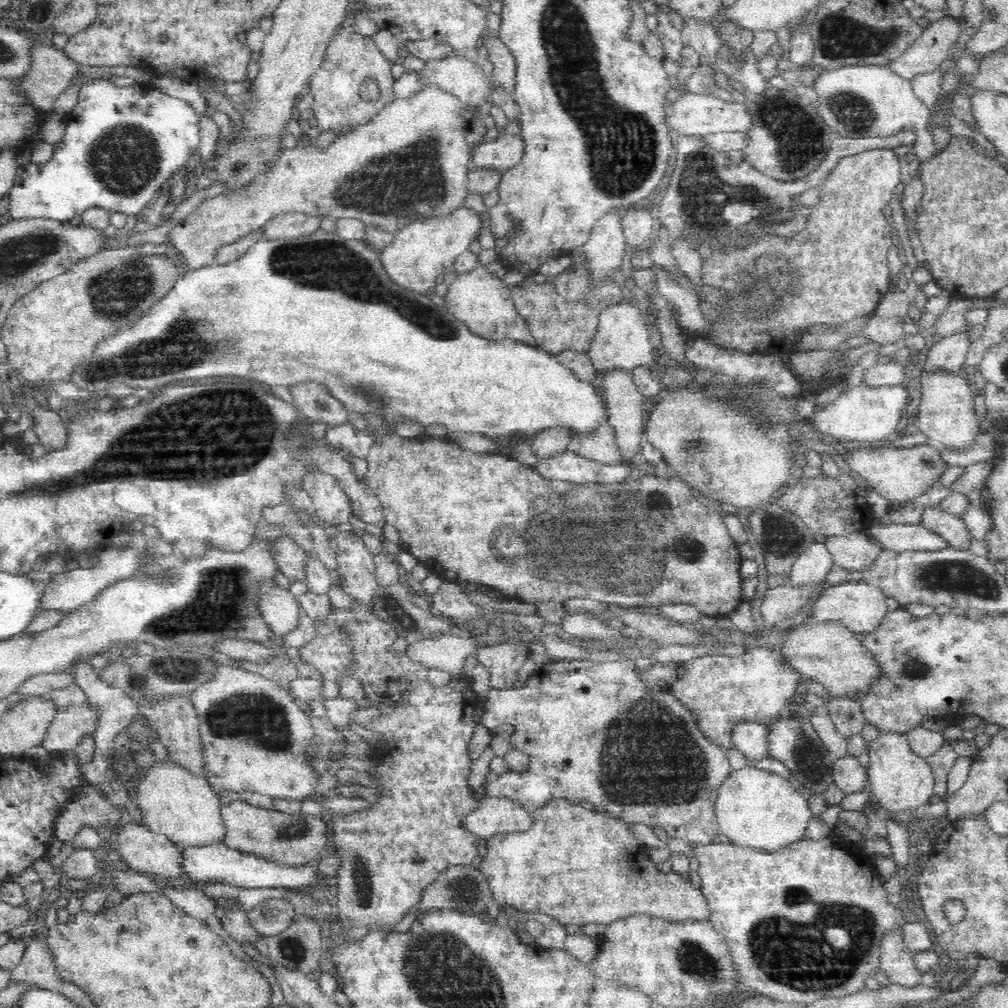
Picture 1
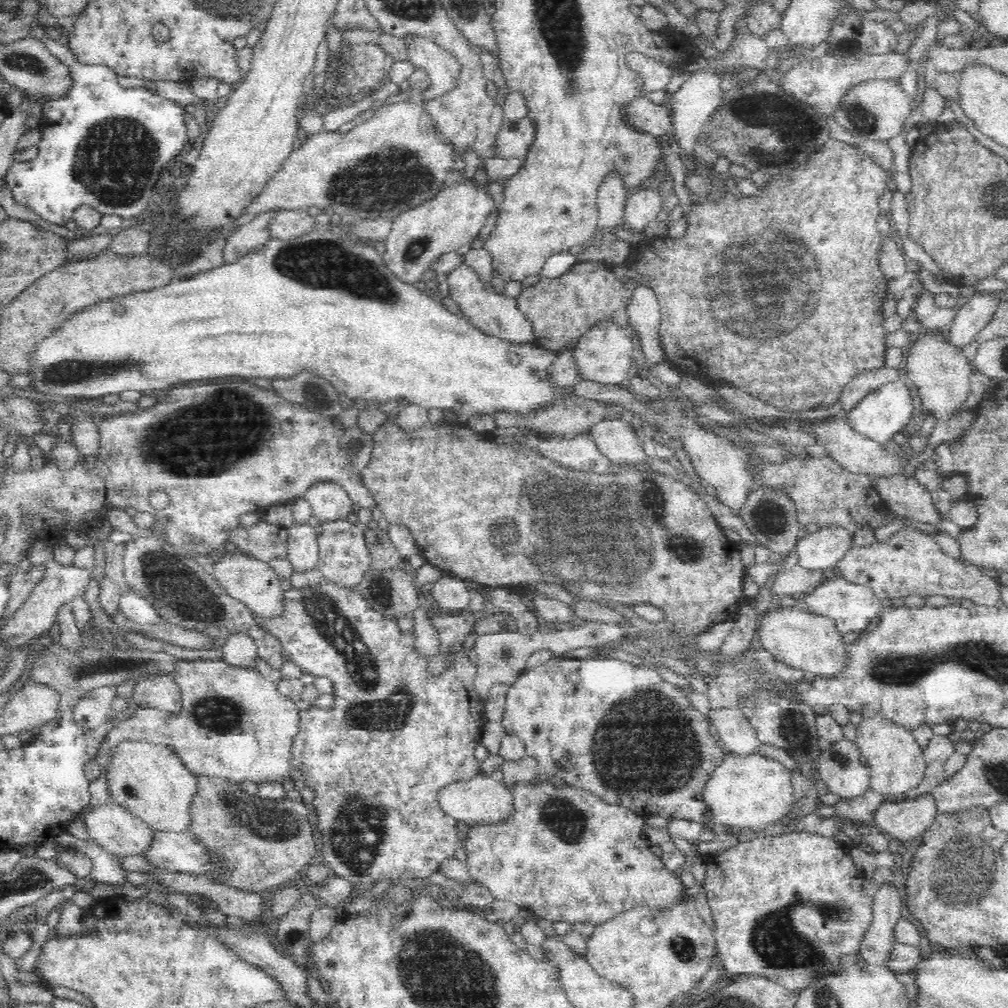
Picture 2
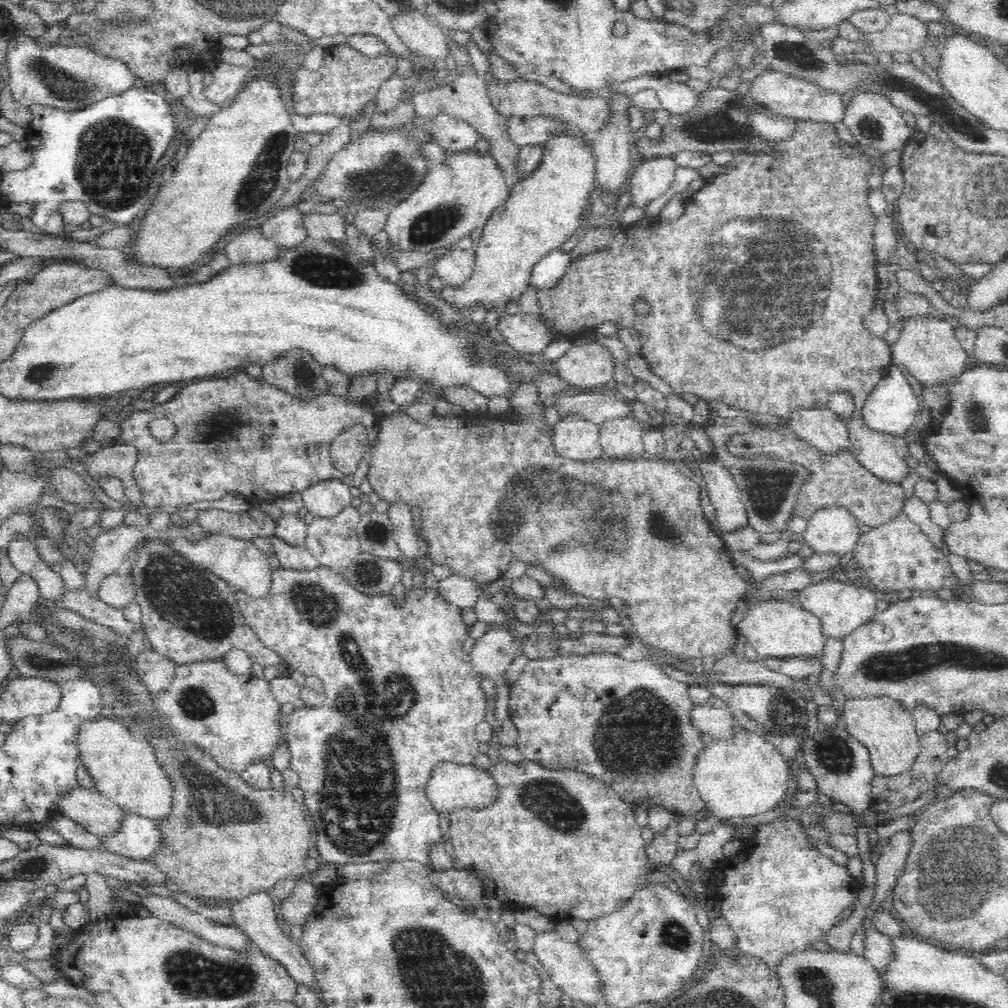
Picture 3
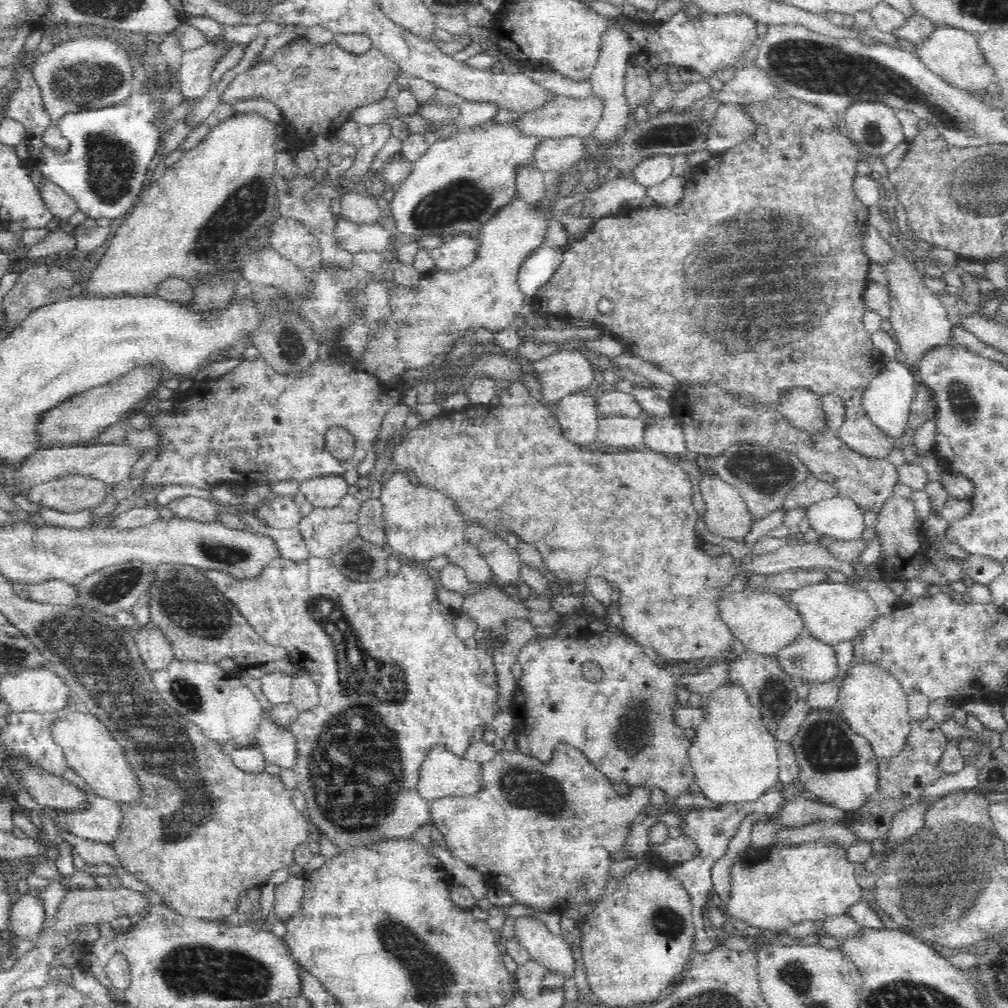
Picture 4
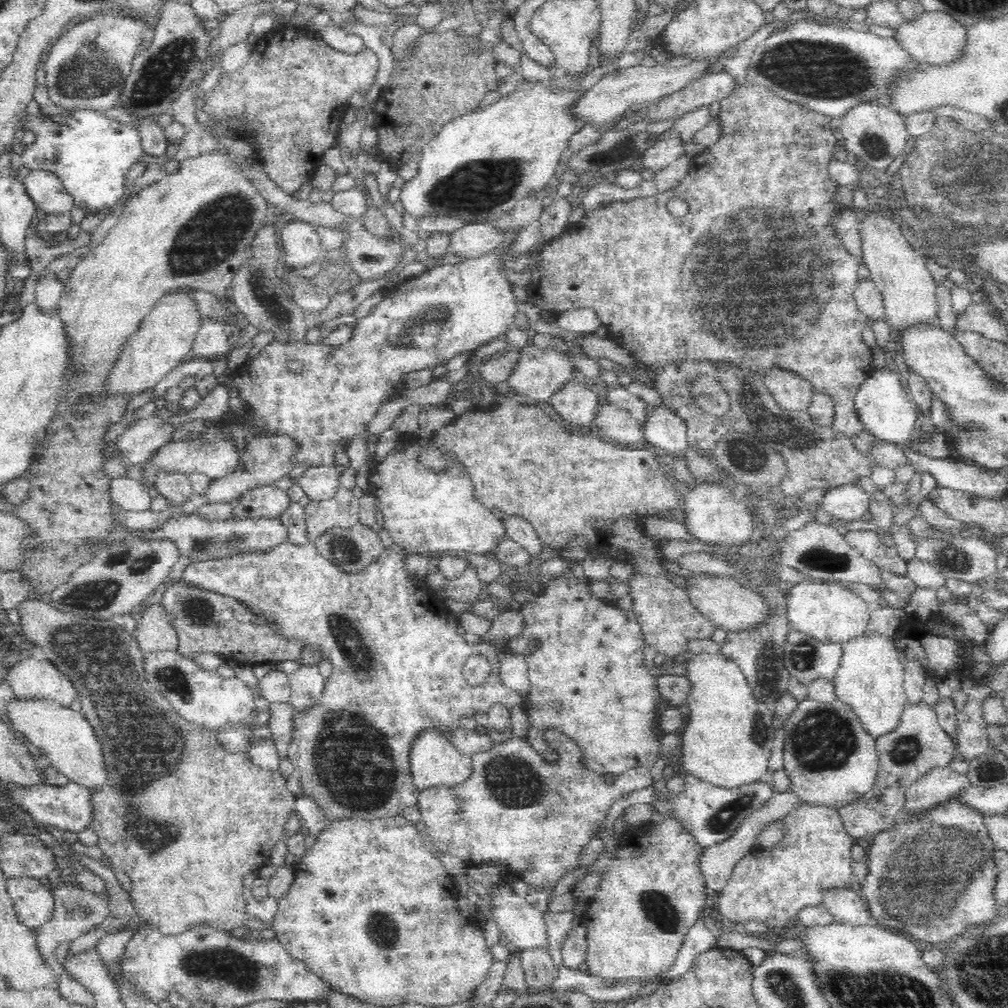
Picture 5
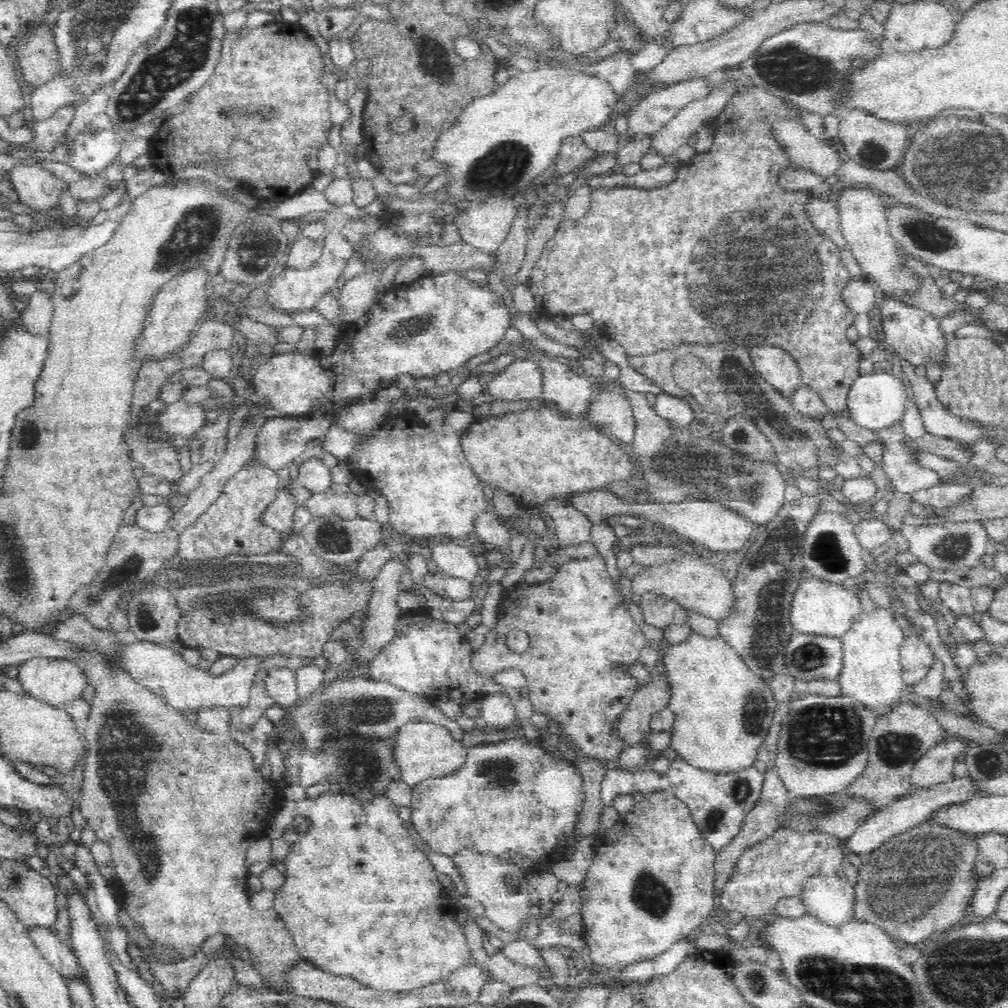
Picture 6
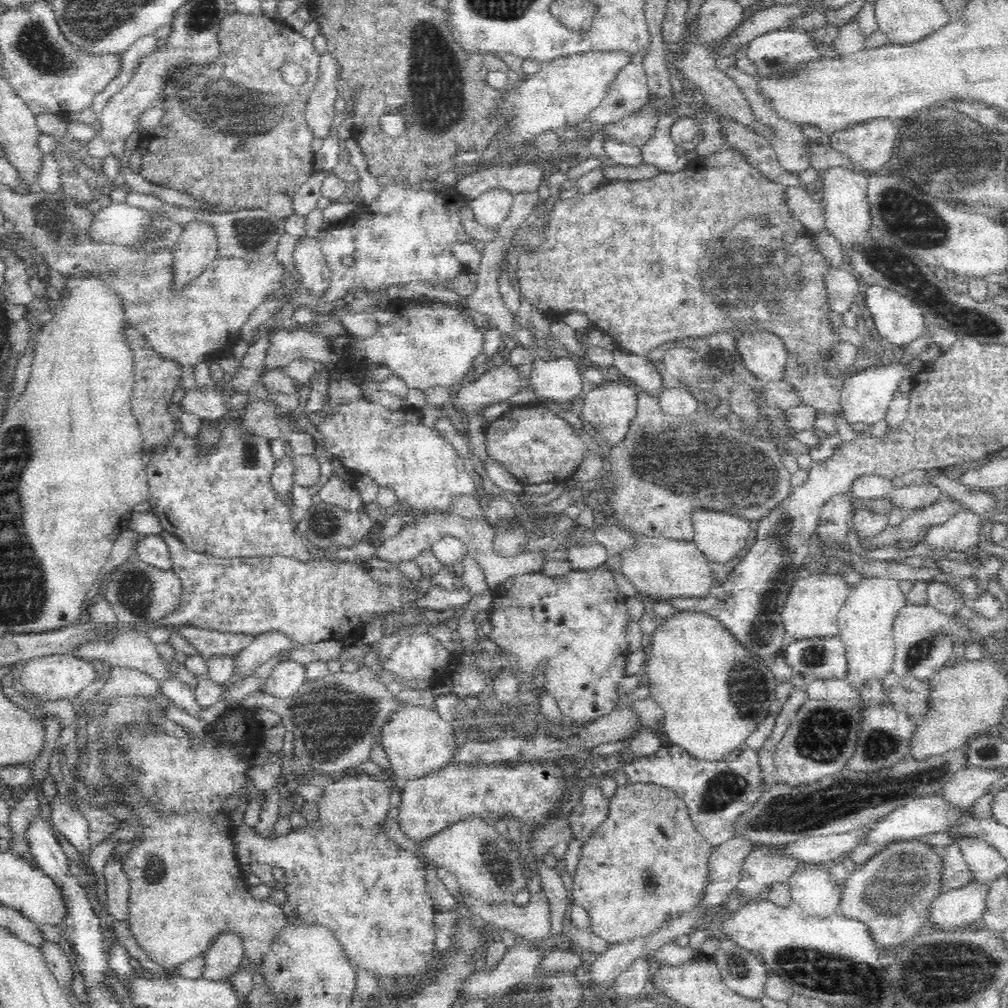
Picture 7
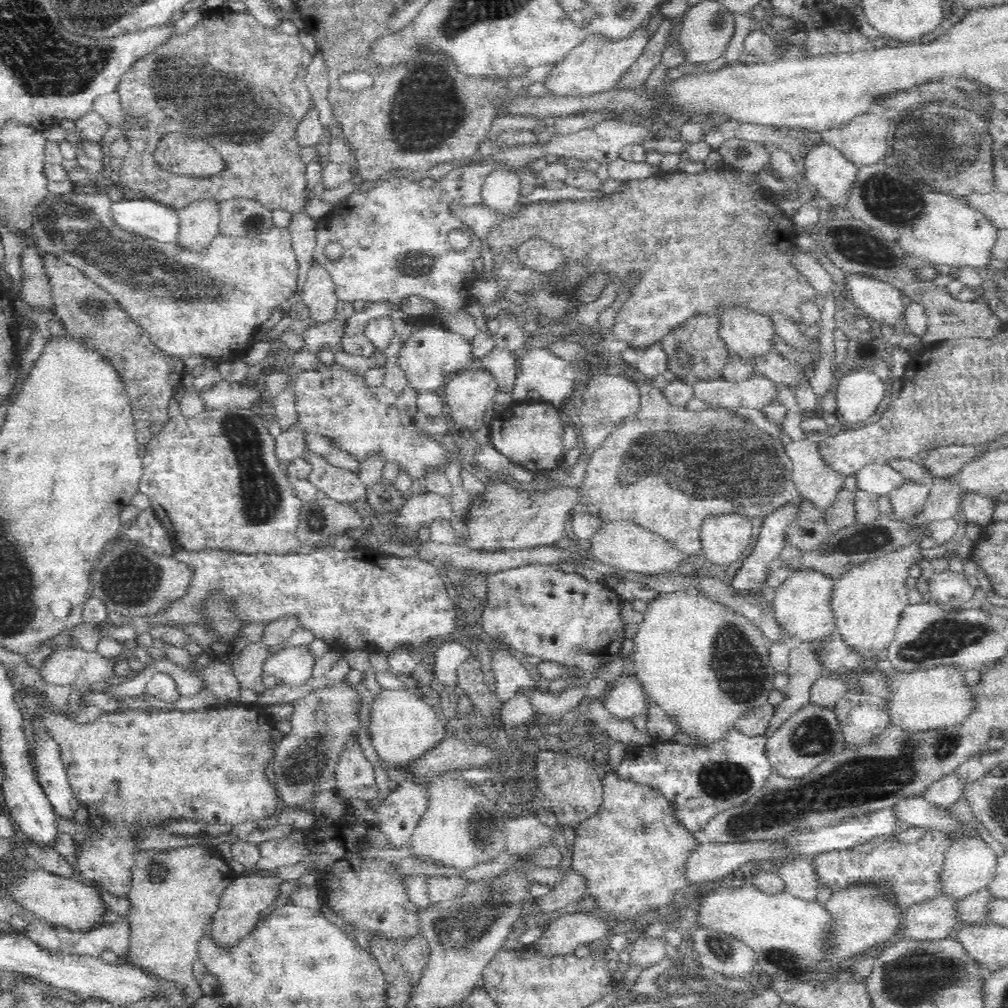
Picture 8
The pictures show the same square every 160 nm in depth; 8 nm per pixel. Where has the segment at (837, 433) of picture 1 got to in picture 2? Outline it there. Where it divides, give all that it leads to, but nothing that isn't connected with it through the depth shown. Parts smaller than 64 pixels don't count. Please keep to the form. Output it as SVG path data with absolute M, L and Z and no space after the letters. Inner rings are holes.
M898 378L885 382L882 386L869 392L854 410L844 413L843 416L848 418L850 425L861 435L879 443L892 443L892 438L900 430L904 430L904 426L910 422L910 418L914 414L912 399L913 397L910 395L908 387L906 387L905 378Z

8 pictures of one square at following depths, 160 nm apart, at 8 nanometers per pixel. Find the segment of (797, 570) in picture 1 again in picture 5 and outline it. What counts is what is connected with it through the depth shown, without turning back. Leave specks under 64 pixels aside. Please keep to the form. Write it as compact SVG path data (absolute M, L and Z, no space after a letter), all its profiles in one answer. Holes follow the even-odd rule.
M855 484L833 487L819 502L819 506L841 525L854 520L866 519L869 505L868 492Z

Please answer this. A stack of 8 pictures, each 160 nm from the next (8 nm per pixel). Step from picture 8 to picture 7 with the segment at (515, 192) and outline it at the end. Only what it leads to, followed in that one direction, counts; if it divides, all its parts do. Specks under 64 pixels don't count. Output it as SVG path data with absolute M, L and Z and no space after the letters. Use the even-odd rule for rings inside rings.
M496 187L483 192L475 199L469 199L469 205L480 223L501 225L510 212L513 198L512 191Z

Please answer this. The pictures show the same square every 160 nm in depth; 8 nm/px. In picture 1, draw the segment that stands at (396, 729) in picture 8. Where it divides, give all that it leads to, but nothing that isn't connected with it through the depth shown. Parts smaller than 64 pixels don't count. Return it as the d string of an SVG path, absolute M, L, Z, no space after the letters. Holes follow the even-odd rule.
M478 796L473 809L461 816L461 825L478 838L490 838L497 832L526 830L532 821L531 812L516 799L507 796Z

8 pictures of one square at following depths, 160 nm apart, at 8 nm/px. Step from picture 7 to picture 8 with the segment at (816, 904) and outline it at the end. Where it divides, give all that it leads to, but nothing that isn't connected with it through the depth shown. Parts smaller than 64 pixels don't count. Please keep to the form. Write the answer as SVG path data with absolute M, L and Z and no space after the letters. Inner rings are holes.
M798 856L785 858L778 872L784 881L786 892L802 900L816 900L820 886L810 860Z

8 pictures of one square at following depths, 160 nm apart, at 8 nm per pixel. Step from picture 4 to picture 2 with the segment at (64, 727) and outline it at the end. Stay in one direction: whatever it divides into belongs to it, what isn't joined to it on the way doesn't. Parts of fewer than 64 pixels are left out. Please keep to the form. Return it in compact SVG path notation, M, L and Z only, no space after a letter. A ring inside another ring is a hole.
M122 741L108 748L110 762L106 764L106 784L109 798L113 803L122 805L132 814L140 817L150 829L162 831L185 831L189 823L189 802L195 791L195 774L184 767L170 747L148 742Z

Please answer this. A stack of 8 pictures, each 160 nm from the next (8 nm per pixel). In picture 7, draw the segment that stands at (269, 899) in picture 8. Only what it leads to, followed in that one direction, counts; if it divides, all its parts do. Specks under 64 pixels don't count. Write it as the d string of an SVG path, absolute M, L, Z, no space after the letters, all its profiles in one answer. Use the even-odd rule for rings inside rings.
M222 931L205 952L206 967L203 978L223 982L231 979L244 956L244 943L238 931Z

